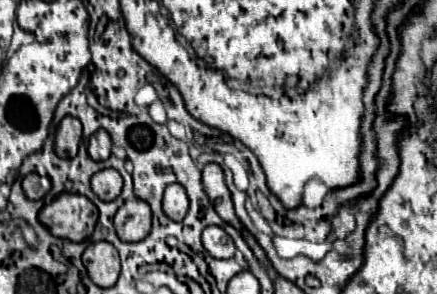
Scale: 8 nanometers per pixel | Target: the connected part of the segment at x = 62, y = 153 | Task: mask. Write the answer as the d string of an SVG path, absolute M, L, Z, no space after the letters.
M64 117L56 131L54 151L58 157L76 157L82 139L82 123L76 117Z

